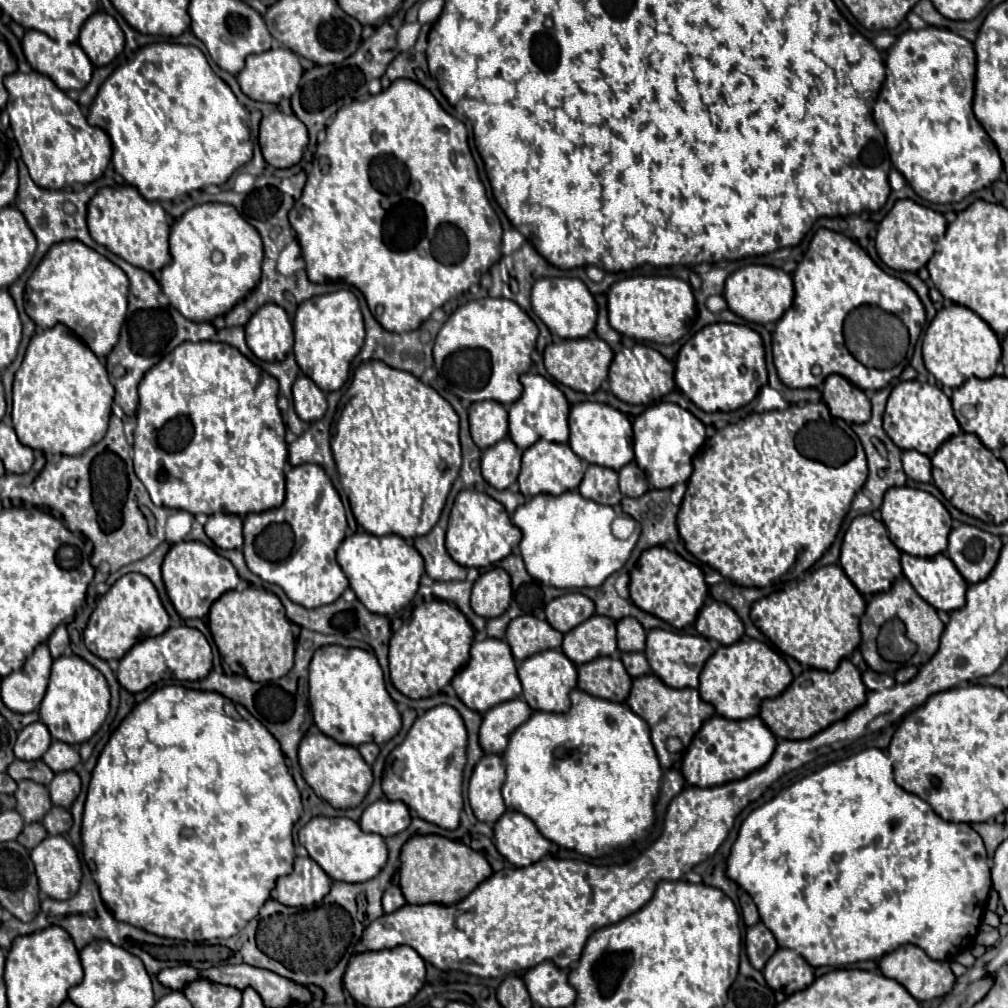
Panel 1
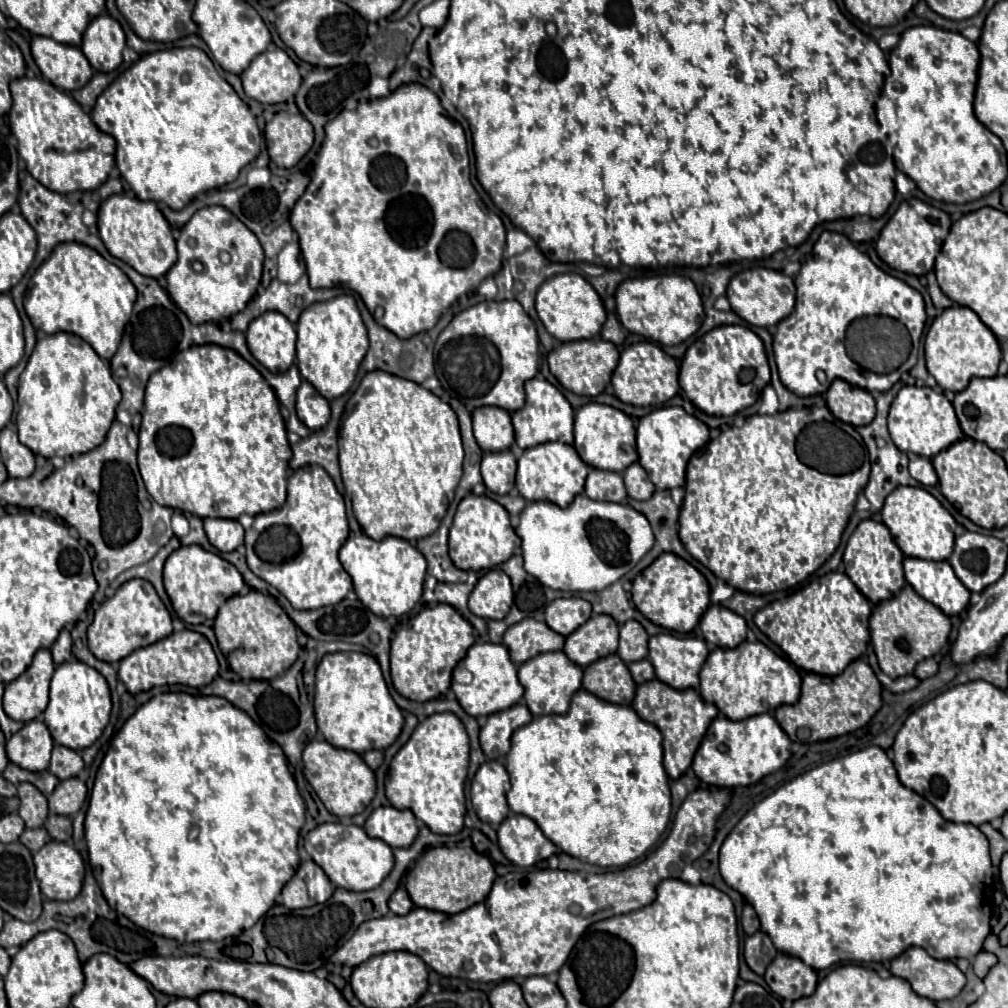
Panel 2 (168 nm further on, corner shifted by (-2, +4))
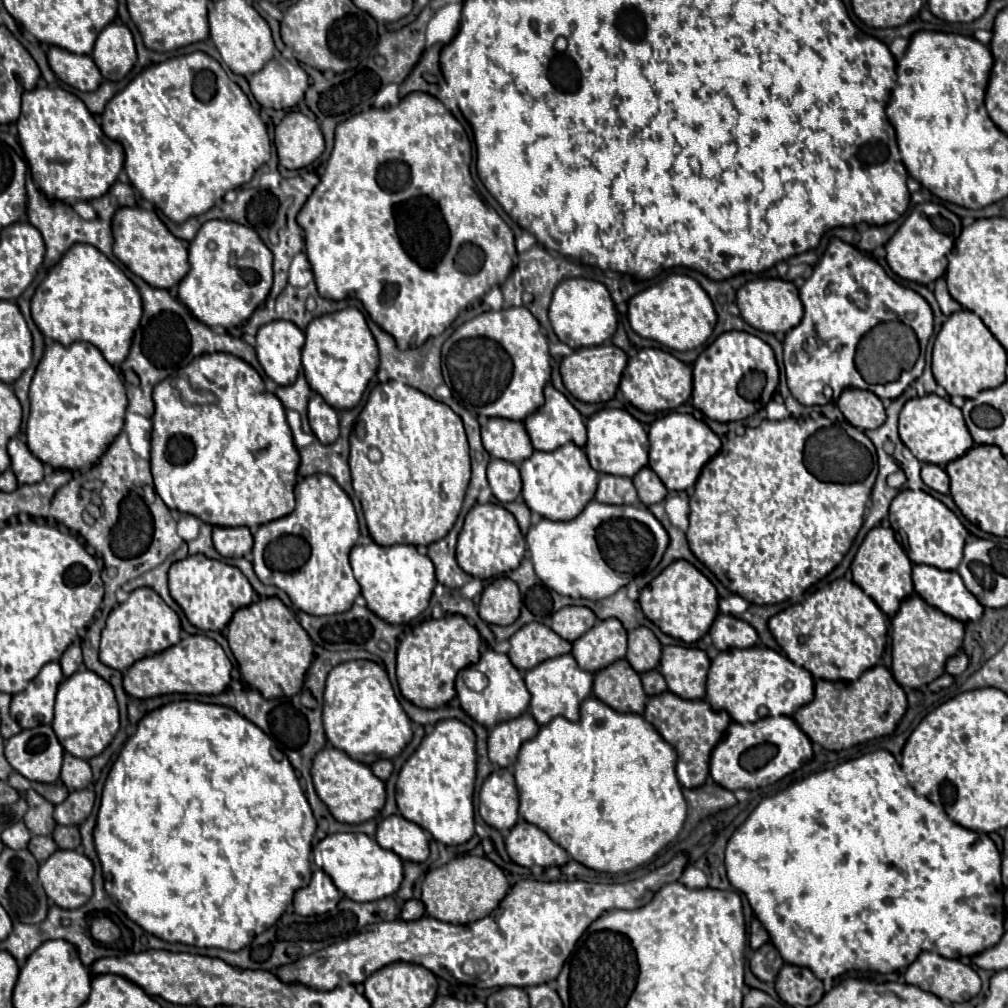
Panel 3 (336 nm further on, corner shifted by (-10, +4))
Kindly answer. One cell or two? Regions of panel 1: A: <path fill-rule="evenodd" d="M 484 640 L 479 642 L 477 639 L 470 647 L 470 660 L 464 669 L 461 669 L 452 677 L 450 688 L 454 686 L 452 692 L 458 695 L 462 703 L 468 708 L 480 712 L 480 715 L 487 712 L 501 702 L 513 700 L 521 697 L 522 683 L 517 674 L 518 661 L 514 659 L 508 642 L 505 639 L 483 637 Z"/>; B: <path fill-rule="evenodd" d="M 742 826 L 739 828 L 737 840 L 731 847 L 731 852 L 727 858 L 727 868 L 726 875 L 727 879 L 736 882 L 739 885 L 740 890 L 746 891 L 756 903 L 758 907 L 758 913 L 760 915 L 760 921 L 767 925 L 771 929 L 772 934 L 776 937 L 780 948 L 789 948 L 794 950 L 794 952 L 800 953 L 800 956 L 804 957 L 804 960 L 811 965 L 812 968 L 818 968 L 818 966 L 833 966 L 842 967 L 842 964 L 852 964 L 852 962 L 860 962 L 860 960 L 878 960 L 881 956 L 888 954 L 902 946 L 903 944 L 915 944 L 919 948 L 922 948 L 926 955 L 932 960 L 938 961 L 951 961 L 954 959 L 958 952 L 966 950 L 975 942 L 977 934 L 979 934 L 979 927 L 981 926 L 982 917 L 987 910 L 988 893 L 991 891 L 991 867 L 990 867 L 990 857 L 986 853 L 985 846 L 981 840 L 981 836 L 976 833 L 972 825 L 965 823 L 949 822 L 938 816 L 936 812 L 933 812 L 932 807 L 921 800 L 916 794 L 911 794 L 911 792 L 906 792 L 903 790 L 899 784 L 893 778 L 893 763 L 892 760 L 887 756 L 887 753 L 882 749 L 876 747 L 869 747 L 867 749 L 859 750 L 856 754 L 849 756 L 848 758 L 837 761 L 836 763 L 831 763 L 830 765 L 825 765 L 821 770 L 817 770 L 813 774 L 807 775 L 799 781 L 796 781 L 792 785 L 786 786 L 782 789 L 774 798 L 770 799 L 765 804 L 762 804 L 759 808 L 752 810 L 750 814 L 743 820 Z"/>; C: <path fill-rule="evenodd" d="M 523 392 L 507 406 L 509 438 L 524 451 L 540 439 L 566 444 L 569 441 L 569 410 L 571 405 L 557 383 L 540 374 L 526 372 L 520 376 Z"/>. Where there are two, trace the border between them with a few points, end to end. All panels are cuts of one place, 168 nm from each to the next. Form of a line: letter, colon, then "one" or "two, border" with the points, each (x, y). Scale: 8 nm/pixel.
A: one
B: one
C: one

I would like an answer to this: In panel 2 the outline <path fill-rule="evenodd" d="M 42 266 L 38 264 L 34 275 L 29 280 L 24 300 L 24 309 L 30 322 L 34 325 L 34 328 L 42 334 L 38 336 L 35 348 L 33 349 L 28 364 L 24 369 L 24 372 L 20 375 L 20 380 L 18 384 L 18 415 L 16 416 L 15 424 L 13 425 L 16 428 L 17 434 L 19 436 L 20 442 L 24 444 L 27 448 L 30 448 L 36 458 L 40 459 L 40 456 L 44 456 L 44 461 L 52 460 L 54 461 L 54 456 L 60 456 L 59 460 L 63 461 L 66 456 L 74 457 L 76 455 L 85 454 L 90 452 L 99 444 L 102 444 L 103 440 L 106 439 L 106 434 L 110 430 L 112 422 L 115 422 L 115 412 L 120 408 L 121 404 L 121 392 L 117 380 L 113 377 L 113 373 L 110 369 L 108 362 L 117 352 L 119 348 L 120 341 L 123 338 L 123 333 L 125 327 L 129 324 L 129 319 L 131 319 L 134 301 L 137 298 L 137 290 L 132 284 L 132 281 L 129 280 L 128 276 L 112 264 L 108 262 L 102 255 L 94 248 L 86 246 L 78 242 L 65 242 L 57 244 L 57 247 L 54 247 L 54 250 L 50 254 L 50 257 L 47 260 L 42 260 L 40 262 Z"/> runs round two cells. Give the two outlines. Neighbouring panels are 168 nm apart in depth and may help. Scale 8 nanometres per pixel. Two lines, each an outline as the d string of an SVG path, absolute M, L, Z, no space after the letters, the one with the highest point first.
M78 242L57 244L50 257L40 264L23 298L25 312L34 328L40 334L67 332L82 338L102 361L109 362L119 348L137 298L132 281L94 248Z
M67 332L38 336L33 351L20 375L17 390L19 409L13 426L20 442L30 448L36 458L44 456L44 461L54 461L54 456L60 456L59 460L63 461L66 456L90 452L106 439L112 422L115 422L115 412L121 406L121 389L108 362L102 361L88 342Z

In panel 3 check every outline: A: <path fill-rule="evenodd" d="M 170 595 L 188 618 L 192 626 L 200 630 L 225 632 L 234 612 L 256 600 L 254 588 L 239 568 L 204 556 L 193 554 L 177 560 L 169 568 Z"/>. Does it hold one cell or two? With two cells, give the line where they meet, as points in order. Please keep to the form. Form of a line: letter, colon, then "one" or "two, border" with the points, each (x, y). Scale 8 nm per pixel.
A: one

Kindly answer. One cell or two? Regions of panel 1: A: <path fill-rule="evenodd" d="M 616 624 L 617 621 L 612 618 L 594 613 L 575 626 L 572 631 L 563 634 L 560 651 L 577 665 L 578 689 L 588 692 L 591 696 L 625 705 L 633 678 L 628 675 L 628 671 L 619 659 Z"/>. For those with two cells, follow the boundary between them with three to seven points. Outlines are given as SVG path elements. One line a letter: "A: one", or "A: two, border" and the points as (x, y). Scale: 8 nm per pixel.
A: two, border (618, 657), (600, 655), (577, 665)

